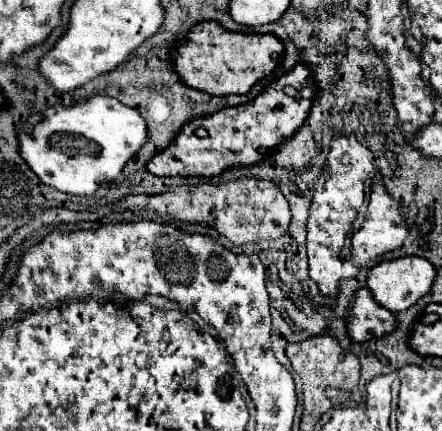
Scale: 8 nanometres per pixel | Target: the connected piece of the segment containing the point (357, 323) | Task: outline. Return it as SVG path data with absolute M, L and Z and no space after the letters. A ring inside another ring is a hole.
M368 288L356 292L356 302L350 312L348 334L354 342L368 342L372 338L384 338L396 326L396 314L378 306Z

